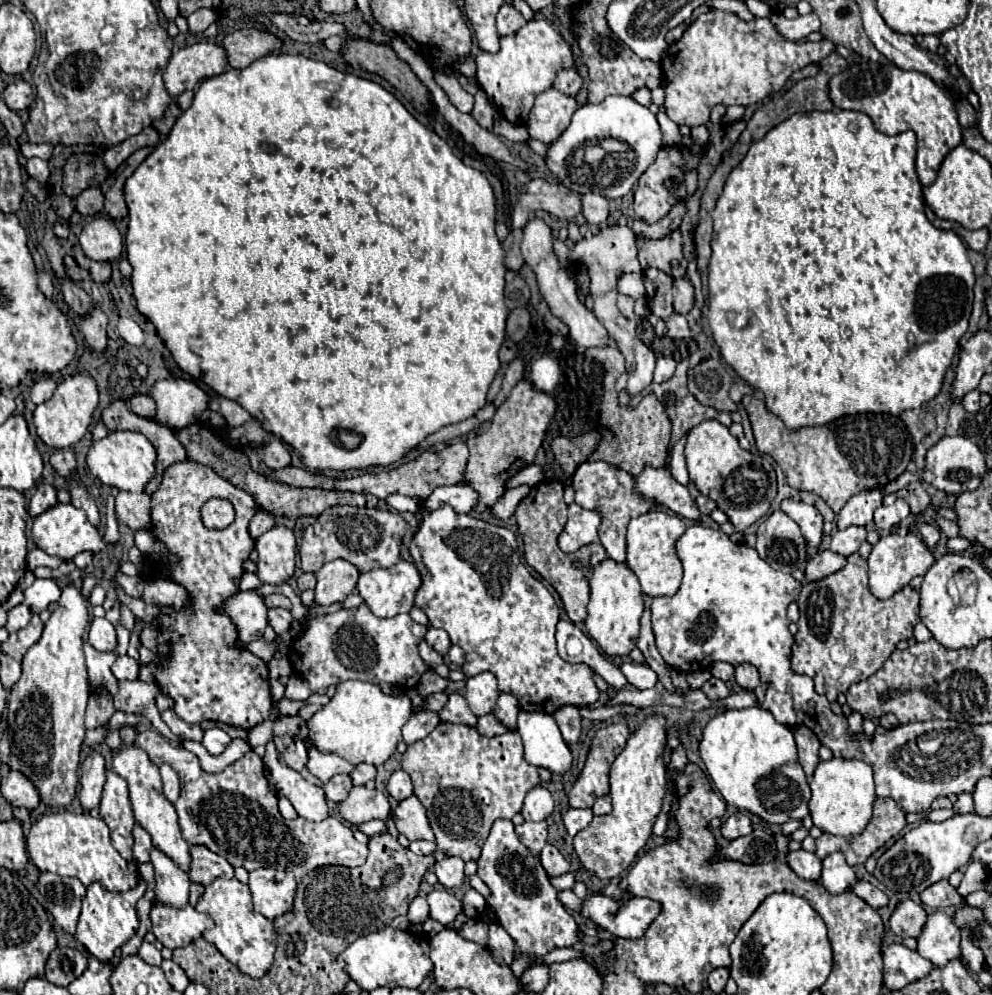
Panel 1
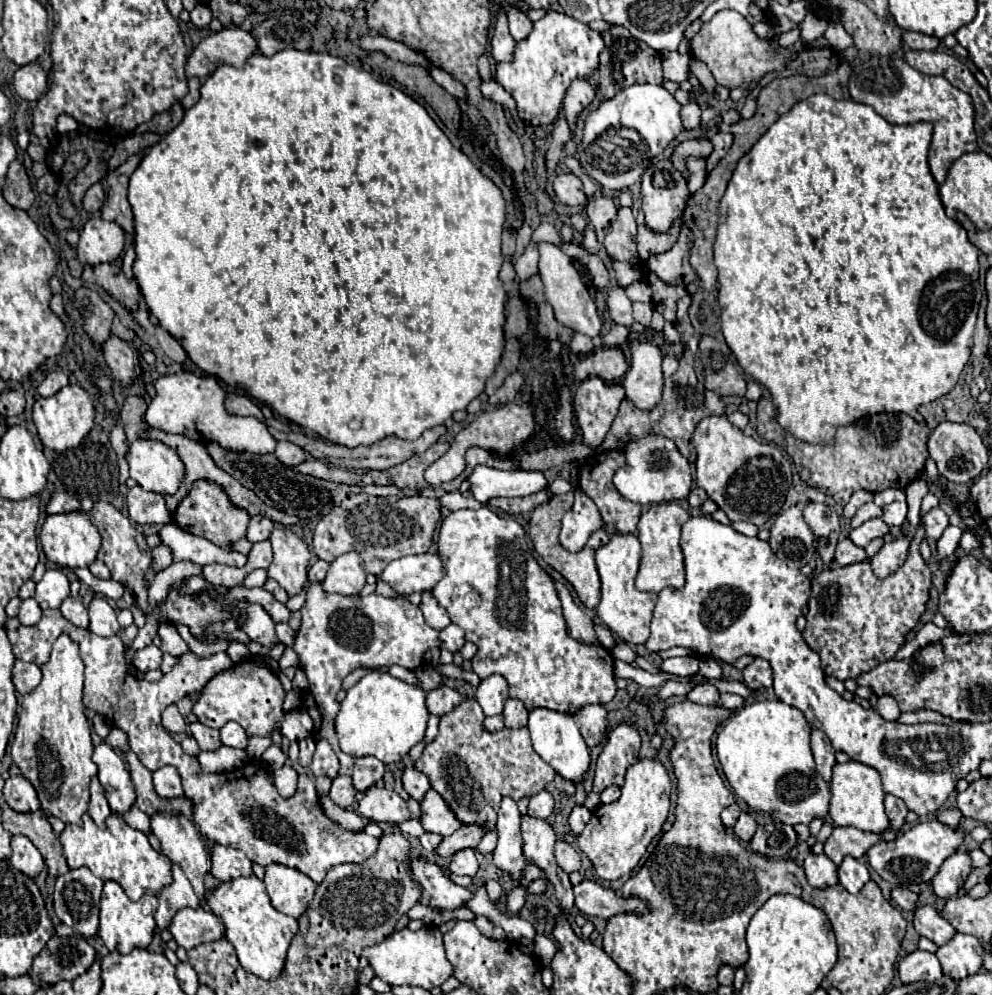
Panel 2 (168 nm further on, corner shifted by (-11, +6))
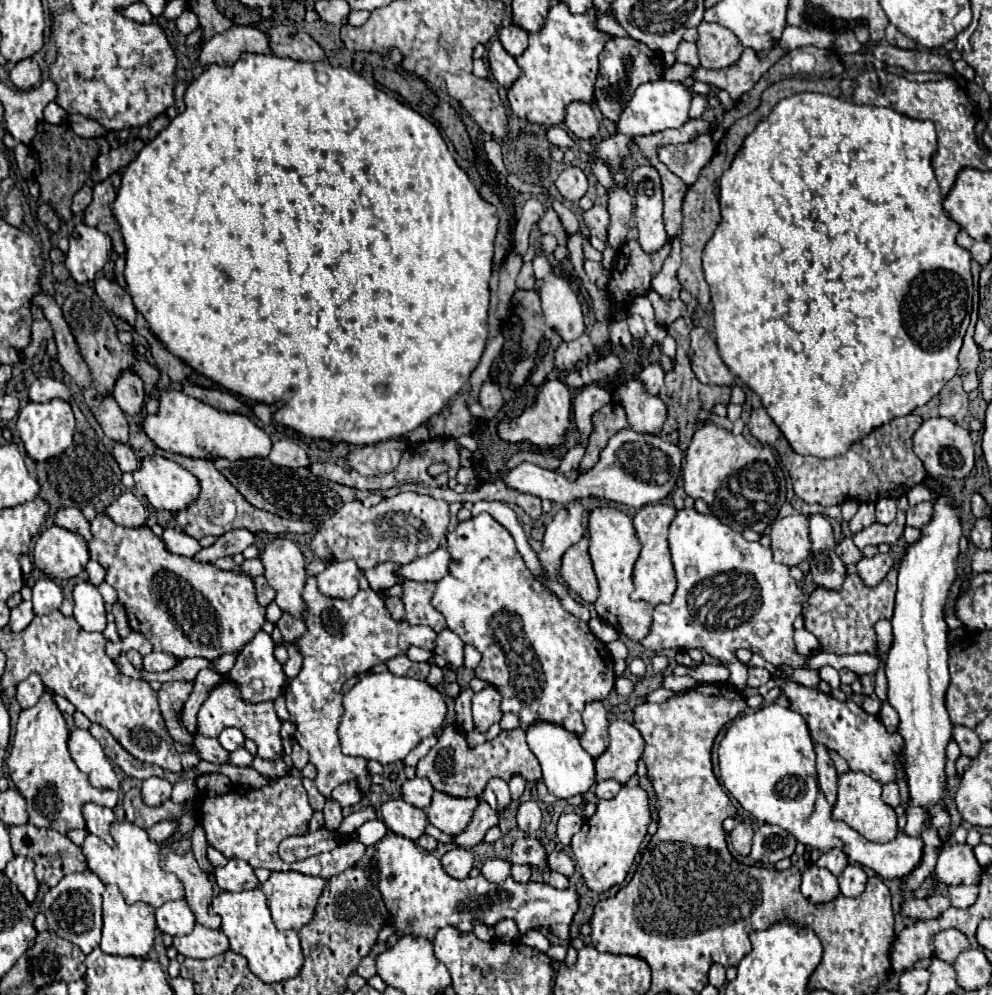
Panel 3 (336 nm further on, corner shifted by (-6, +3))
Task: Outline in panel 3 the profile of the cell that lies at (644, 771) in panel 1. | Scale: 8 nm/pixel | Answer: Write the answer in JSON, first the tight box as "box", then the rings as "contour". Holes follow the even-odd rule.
{"box":[572,786,652,892],"contour":[[[622,786],[618,796],[598,802],[596,814],[588,818],[582,830],[572,838],[572,852],[592,892],[606,892],[612,886],[624,882],[650,822],[652,816],[648,792],[642,786]]]}

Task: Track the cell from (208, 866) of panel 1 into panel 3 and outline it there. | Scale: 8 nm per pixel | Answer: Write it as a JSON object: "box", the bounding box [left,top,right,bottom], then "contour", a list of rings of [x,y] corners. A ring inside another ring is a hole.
{"box":[214,858,258,892],"contour":[[[230,858],[224,866],[218,866],[214,870],[214,878],[222,890],[230,890],[230,892],[240,892],[258,886],[252,866],[240,858]]]}

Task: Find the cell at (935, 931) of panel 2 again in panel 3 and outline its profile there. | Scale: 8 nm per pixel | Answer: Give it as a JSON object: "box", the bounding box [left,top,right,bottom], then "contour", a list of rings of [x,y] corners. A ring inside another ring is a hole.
{"box":[934,928,970,962],"contour":[[[954,928],[942,930],[934,936],[934,956],[944,962],[952,962],[956,958],[956,954],[966,948],[970,948],[966,936]]]}

